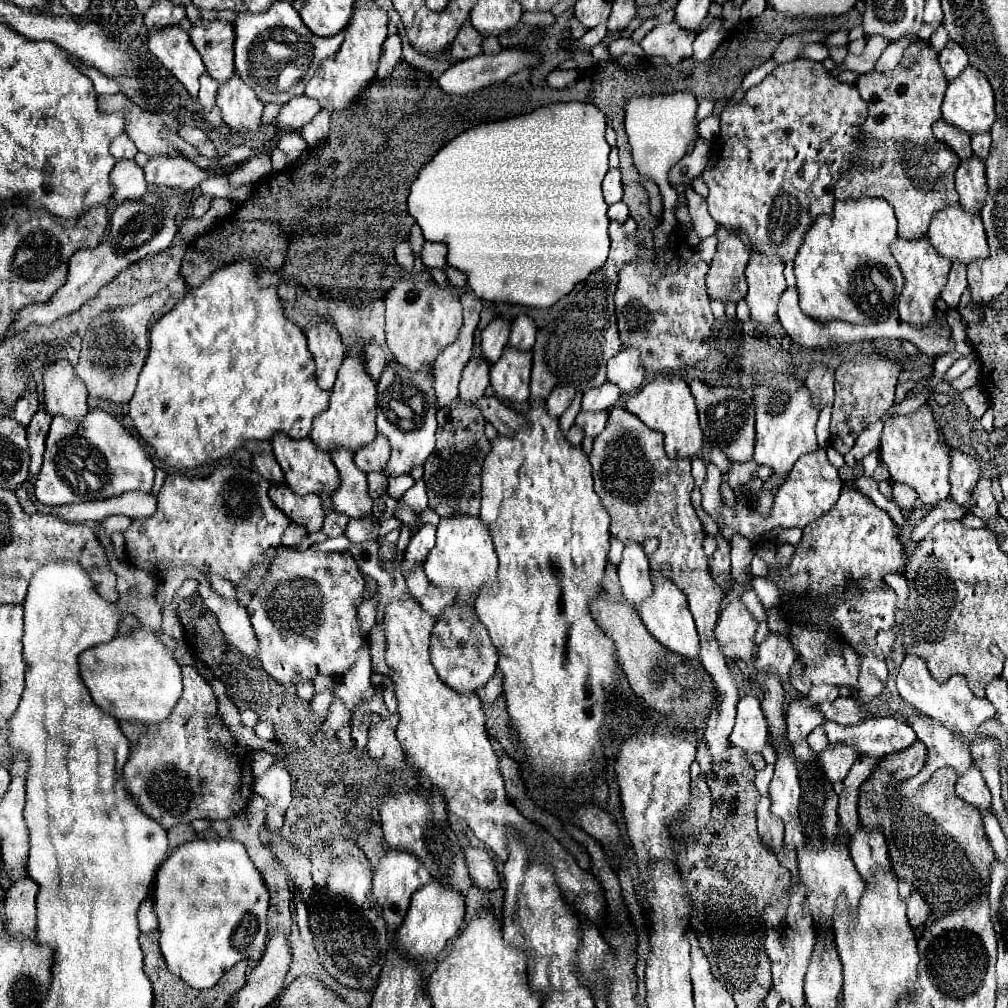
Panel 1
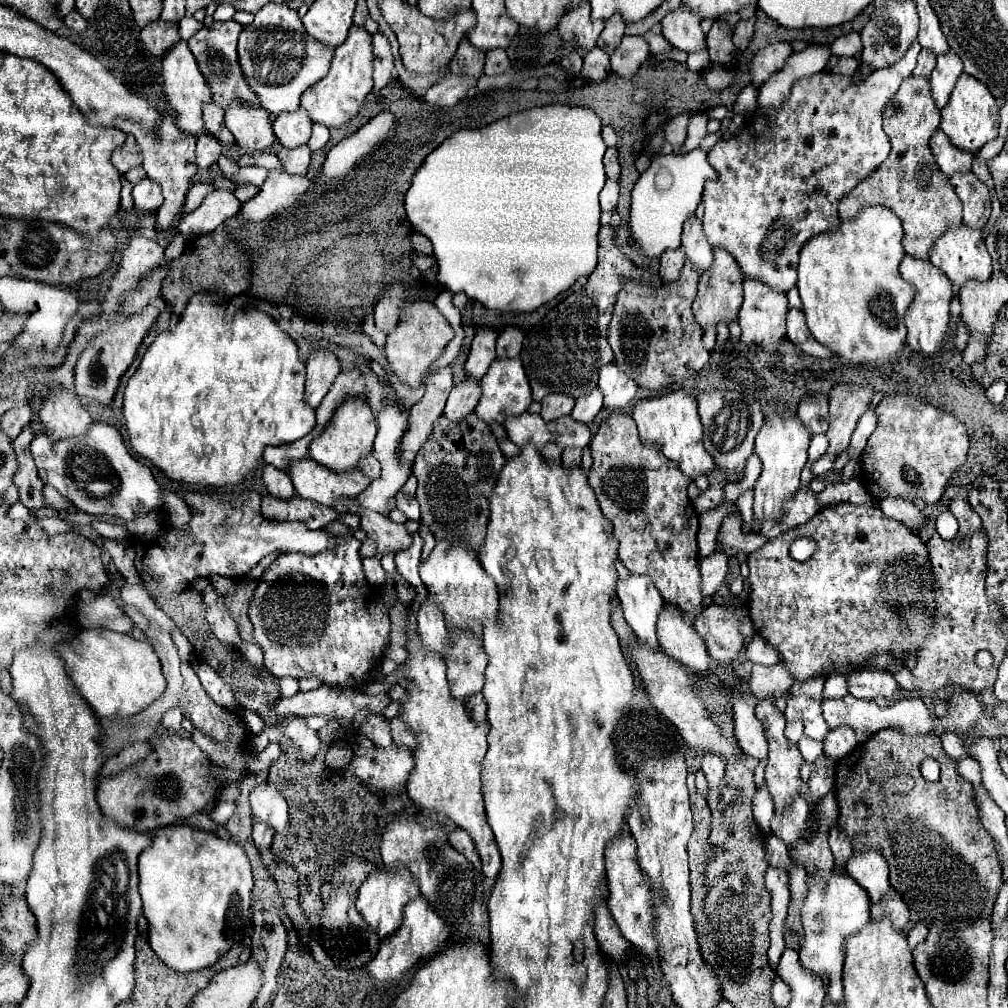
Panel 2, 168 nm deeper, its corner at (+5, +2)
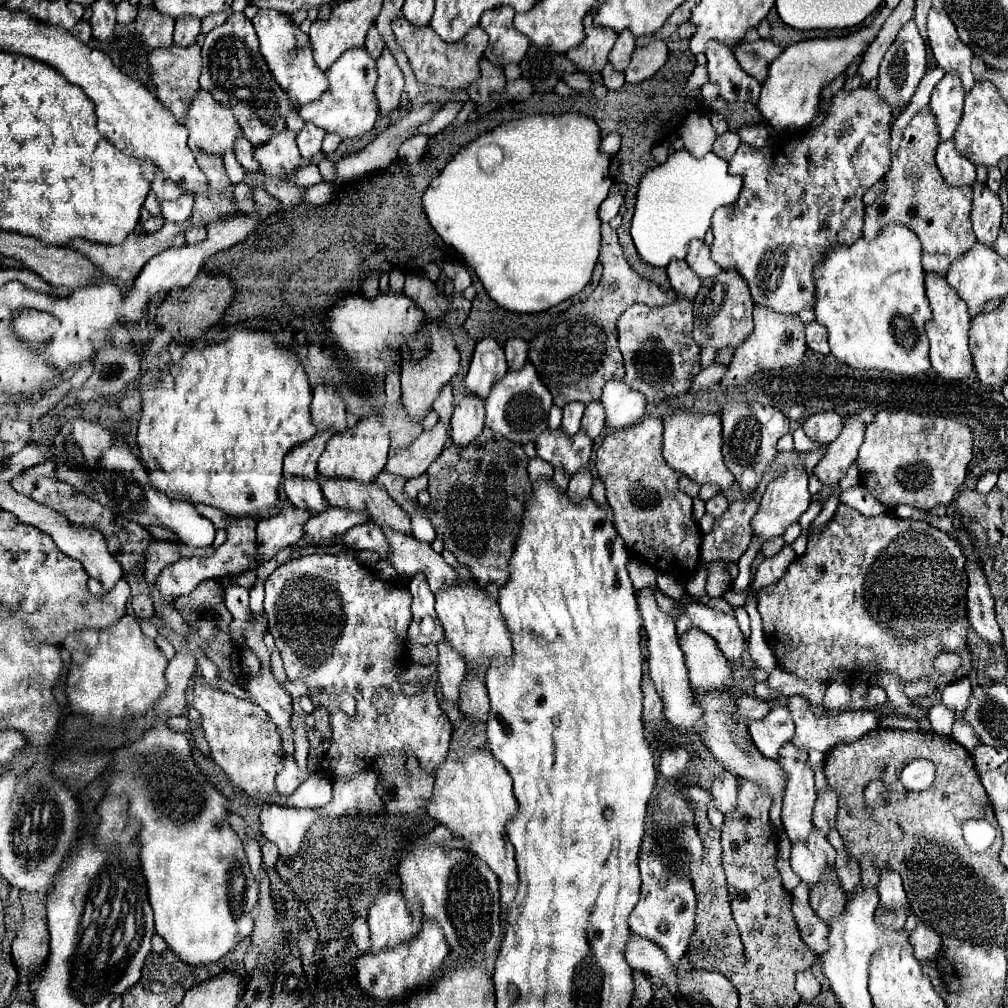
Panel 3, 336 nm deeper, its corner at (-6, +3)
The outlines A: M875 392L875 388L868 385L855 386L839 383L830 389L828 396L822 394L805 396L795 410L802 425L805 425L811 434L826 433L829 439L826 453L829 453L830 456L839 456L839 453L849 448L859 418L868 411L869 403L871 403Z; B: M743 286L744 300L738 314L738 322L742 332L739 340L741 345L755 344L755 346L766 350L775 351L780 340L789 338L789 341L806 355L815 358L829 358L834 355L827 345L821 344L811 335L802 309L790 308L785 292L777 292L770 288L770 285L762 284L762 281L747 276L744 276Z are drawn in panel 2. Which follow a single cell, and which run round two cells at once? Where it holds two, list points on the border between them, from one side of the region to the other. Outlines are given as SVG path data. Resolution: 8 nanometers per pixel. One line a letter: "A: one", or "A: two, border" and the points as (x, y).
A: two, border (828, 396), (828, 425), (826, 432)
B: two, border (790, 308), (785, 316), (786, 337)

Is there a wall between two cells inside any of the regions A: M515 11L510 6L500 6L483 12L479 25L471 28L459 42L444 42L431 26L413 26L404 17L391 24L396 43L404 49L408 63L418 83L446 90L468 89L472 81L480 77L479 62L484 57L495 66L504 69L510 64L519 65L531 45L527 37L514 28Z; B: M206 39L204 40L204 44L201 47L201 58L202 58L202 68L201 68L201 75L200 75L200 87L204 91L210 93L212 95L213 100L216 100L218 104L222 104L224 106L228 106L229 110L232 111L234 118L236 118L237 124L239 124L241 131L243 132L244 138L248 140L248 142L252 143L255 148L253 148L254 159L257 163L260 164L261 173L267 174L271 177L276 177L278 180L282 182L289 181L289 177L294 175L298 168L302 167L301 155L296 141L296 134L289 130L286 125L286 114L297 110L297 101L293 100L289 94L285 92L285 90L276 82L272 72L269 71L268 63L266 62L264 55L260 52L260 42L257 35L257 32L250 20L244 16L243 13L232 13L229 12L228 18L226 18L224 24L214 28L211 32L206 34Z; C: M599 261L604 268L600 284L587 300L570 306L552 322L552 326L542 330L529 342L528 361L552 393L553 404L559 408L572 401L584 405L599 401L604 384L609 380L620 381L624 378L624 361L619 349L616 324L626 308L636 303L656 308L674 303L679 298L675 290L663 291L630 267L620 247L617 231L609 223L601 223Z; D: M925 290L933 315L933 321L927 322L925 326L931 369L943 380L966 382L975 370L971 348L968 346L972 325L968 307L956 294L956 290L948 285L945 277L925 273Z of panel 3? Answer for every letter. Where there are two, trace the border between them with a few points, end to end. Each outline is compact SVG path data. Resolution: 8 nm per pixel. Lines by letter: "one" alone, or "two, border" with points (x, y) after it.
A: two, border (479, 25), (488, 36), (487, 47), (483, 51), (485, 56)
B: two, border (286, 128), (265, 143), (255, 147)
C: one
D: one

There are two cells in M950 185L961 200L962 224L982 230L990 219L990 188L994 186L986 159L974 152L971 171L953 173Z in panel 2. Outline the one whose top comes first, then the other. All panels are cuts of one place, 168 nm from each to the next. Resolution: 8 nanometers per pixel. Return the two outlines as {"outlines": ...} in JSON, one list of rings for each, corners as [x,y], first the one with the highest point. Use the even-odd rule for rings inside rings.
{"outlines":[[[[974,152],[974,159],[972,161],[971,171],[977,178],[980,178],[988,188],[994,186],[991,172],[987,165],[987,161],[984,158],[979,157],[978,152]]],[[[972,171],[953,173],[950,185],[962,204],[962,224],[983,229],[991,215],[990,188]]]]}

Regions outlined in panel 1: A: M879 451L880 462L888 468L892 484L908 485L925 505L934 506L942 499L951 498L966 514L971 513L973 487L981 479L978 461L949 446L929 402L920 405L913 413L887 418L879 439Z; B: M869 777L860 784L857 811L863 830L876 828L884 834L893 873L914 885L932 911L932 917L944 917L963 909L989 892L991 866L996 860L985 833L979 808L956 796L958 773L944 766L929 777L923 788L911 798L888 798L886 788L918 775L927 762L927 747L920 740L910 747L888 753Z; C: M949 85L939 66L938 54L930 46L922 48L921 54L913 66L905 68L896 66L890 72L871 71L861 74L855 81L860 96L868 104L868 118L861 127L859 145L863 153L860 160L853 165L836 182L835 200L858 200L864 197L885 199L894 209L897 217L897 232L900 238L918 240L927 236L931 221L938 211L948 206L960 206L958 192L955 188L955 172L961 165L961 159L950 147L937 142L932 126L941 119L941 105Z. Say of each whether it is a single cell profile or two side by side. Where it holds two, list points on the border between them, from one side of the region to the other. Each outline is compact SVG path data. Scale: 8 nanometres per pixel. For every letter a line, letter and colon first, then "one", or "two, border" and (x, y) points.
A: two, border (951, 448), (948, 471), (950, 483), (949, 497)
B: one
C: one

